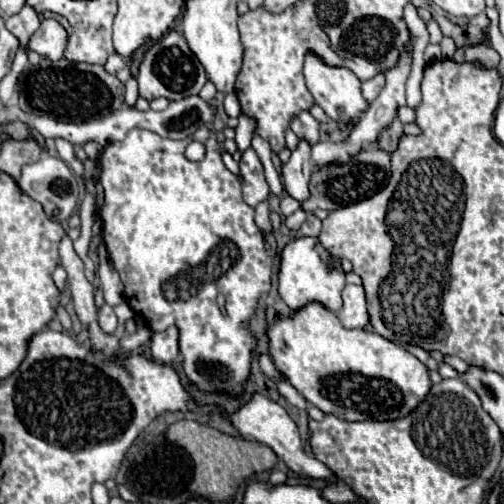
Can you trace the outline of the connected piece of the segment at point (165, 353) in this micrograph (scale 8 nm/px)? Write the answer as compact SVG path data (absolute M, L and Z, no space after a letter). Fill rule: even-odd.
M175 326L165 332L157 332L151 336L151 354L153 360L171 364L179 356L179 330Z

